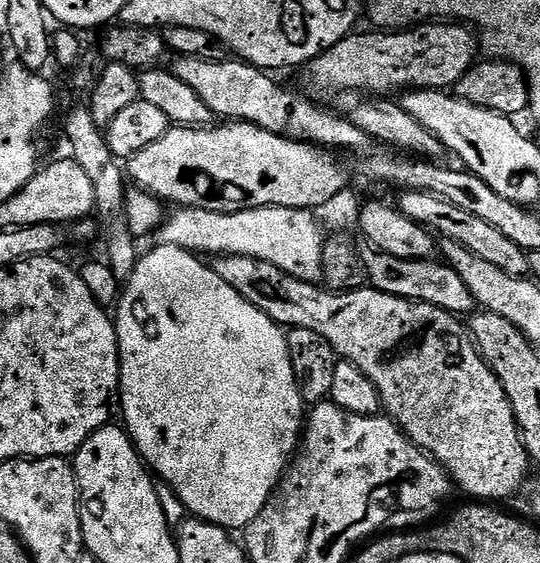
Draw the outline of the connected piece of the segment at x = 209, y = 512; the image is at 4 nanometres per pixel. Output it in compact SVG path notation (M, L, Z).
M156 244L148 253L139 257L133 272L123 285L114 312L116 326L116 341L120 347L120 395L118 408L124 411L123 427L126 429L132 444L141 460L161 481L173 488L174 494L181 499L195 519L216 524L219 528L229 530L247 529L281 483L282 477L297 451L302 439L302 421L306 416L306 405L300 396L300 391L294 378L294 370L290 366L290 354L286 346L286 332L281 325L265 314L261 308L246 302L234 286L226 286L218 274L207 263L203 264L201 257L194 252L187 252L173 244Z

